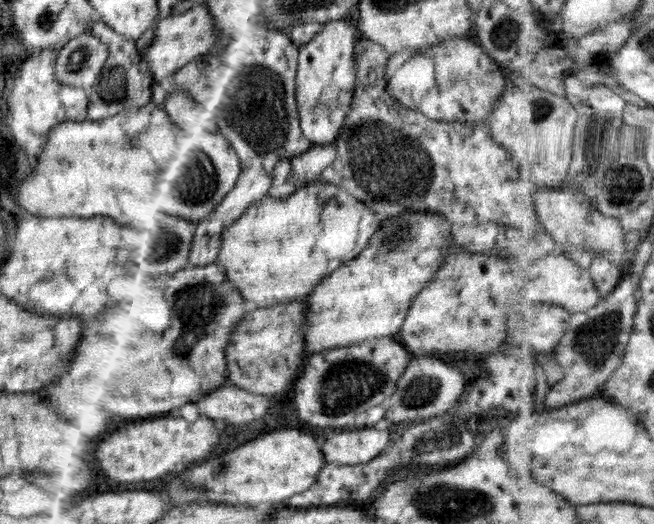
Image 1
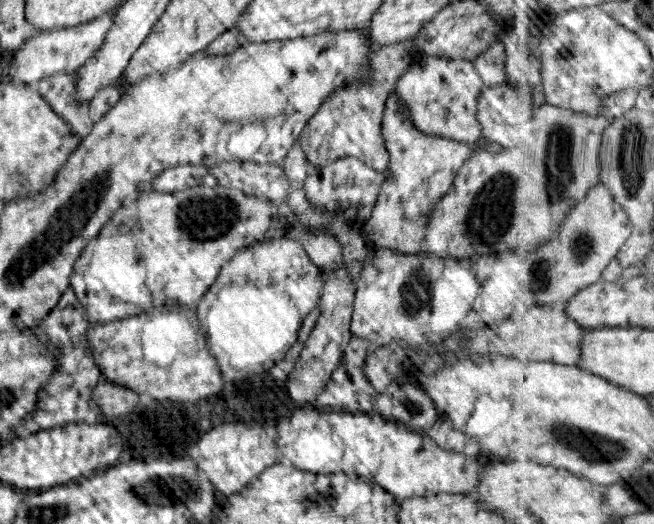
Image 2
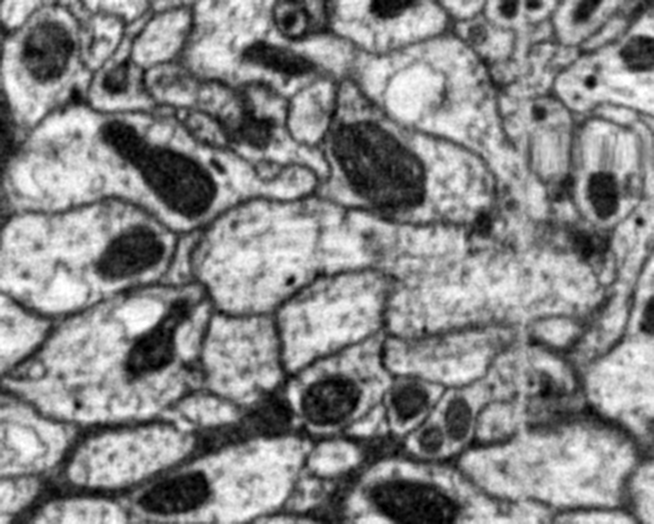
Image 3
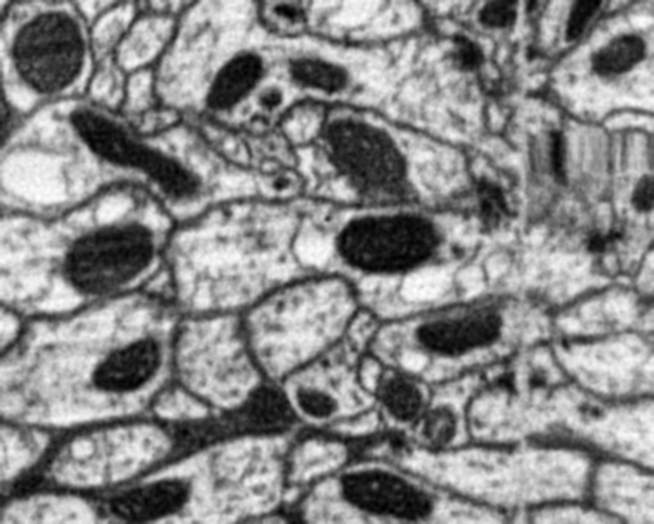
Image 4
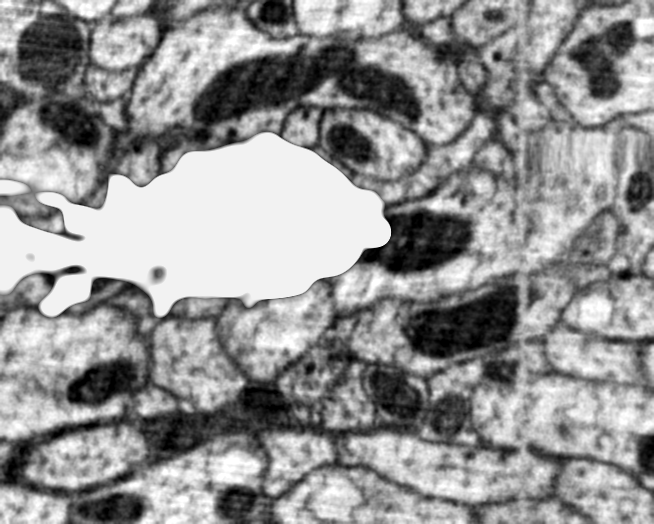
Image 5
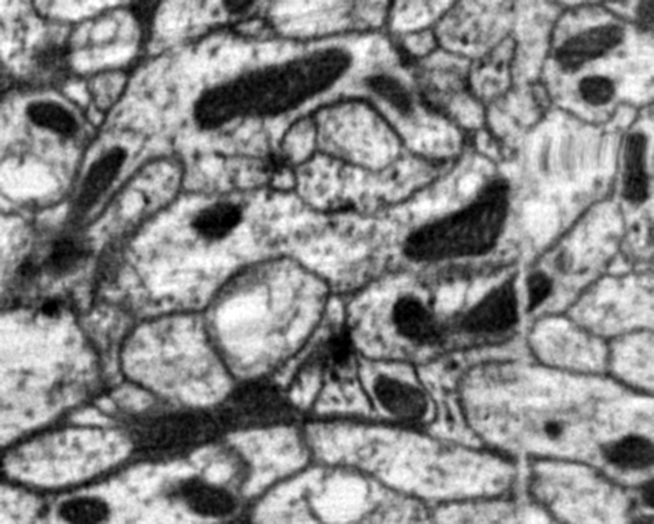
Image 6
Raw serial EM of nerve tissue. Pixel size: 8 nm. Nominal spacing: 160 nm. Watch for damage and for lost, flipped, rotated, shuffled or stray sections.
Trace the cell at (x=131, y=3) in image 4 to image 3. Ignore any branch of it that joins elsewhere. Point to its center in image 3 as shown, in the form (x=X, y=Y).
(x=98, y=36)

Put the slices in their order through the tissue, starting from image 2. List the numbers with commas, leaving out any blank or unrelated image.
2, 6, 5, 4, 3, 1

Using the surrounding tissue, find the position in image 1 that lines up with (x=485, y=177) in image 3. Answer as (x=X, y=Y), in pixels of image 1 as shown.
(x=488, y=169)

